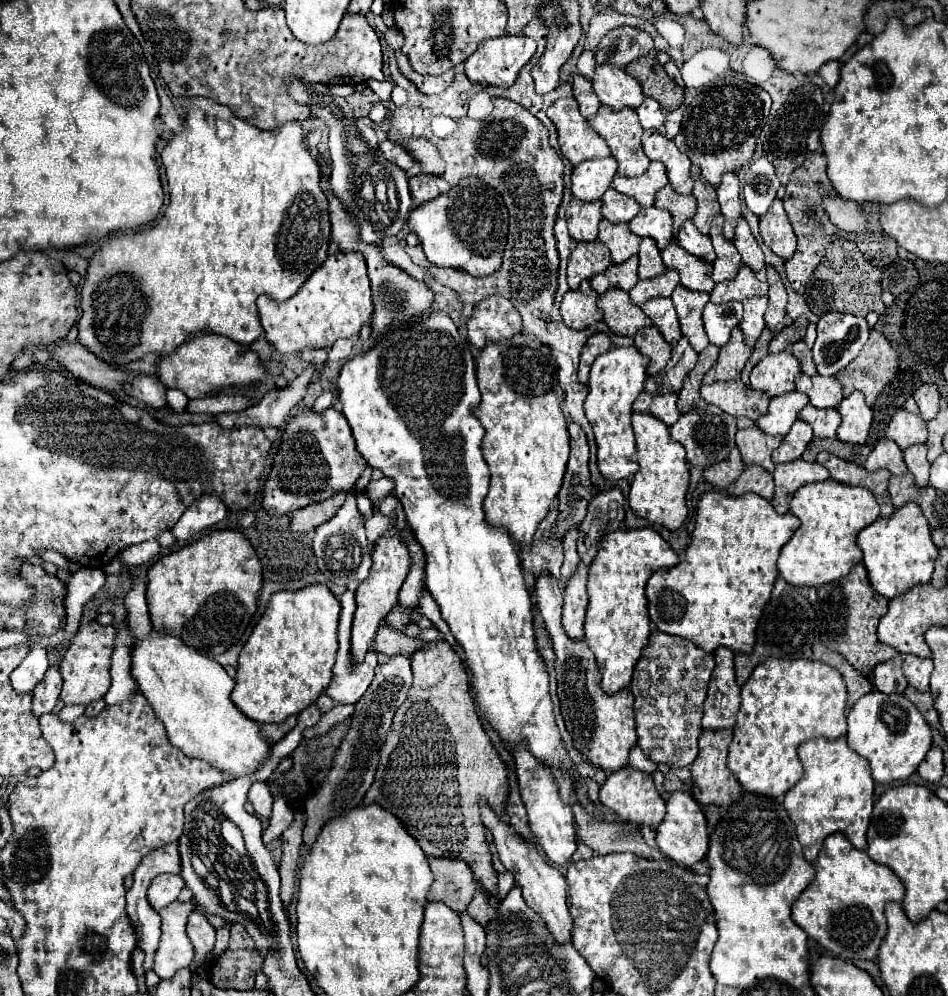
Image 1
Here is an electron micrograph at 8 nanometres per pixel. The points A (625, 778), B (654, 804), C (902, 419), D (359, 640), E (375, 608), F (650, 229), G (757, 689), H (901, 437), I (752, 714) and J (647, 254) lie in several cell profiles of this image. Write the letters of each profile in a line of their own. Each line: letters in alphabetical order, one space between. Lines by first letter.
A B
C H
D E
F
G I
J

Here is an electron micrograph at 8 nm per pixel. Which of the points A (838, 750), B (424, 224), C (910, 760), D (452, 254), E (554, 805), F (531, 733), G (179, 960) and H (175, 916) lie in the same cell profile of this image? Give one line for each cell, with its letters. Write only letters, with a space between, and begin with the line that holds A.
A
B D
C
E
F
G H

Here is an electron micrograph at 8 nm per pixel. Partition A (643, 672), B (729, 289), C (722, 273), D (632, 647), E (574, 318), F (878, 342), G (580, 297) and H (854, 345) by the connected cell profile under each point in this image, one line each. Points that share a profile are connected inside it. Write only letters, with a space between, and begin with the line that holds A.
A
B
C
D
E G
F
H

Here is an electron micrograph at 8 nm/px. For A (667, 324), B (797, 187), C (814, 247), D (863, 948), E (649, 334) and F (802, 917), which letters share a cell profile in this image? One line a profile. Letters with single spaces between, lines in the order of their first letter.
A
B C
D F
E

